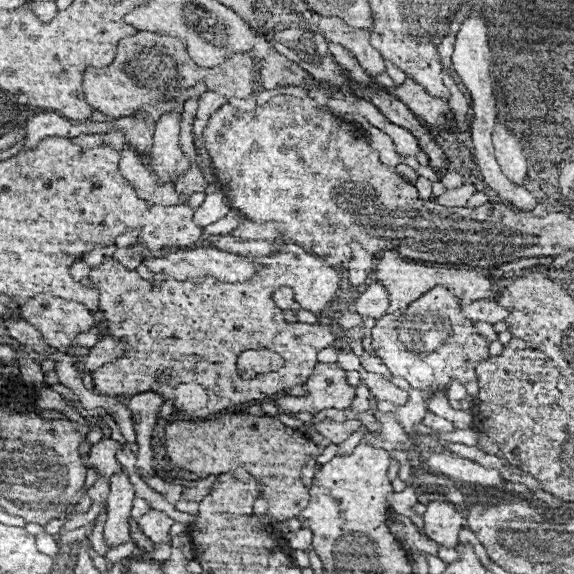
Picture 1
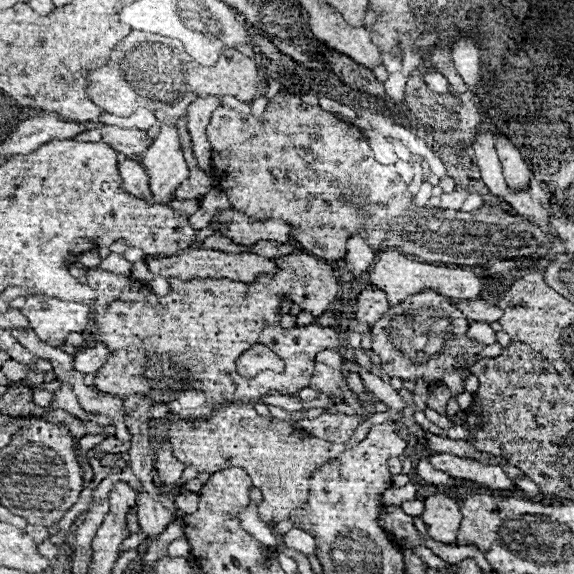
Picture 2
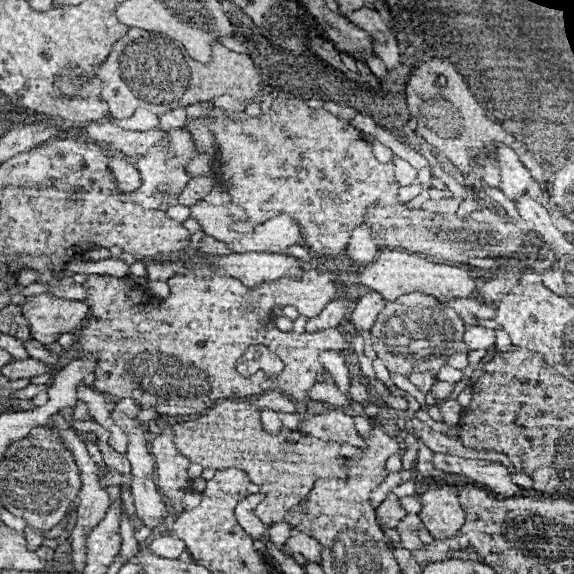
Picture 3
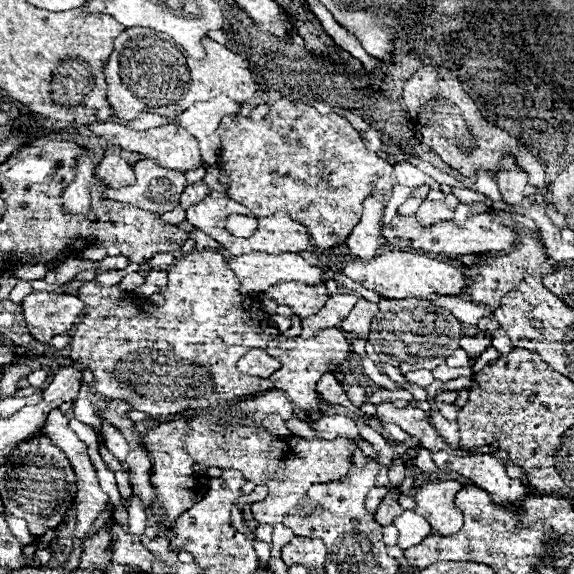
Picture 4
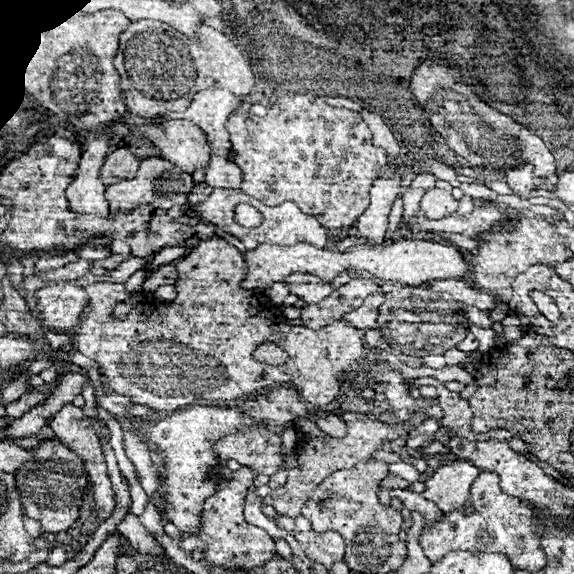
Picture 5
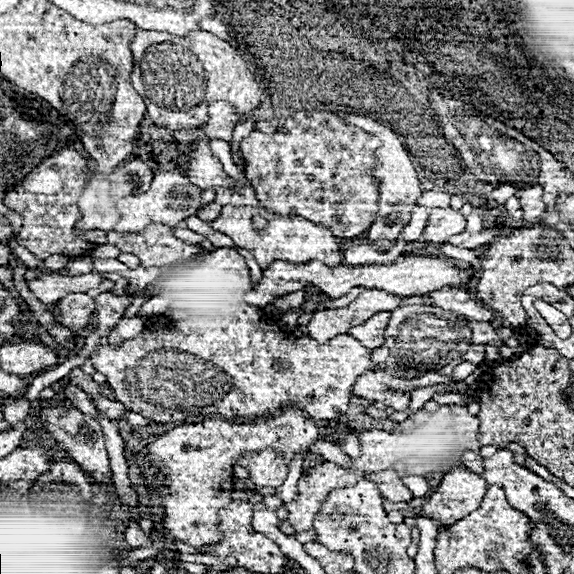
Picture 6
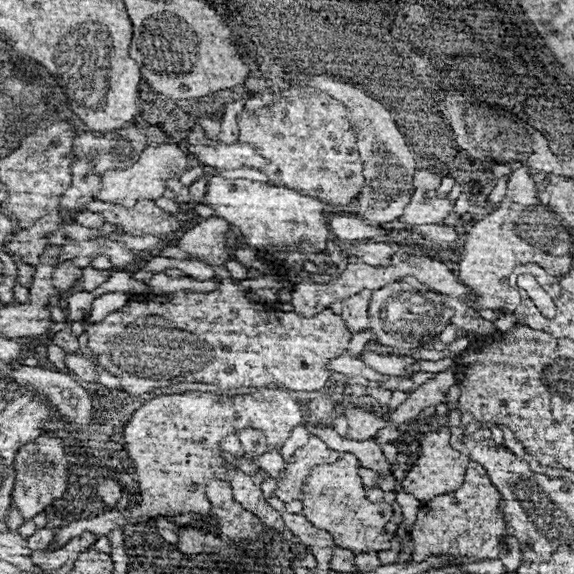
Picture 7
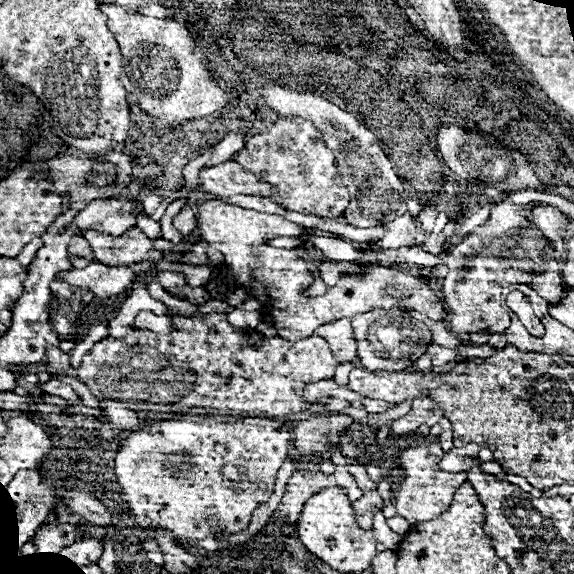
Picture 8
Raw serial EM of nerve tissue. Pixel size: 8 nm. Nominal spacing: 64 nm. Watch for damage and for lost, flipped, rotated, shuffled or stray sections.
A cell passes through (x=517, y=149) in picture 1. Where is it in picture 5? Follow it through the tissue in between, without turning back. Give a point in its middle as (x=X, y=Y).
(x=520, y=178)

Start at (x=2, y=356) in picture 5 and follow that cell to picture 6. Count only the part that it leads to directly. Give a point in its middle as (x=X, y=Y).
(x=29, y=358)

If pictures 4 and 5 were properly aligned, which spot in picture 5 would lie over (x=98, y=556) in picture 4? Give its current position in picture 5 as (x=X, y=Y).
(x=116, y=551)

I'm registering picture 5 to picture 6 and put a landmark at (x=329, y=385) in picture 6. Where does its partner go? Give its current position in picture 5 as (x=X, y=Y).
(x=318, y=372)

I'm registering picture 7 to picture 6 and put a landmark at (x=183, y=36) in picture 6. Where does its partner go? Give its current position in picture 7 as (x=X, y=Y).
(x=179, y=6)

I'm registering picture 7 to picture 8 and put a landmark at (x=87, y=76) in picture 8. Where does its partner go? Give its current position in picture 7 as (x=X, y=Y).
(x=100, y=50)

